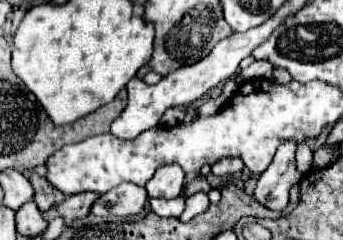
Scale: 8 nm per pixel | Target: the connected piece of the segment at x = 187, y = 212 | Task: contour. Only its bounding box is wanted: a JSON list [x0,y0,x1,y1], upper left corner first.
[178,193,210,221]

